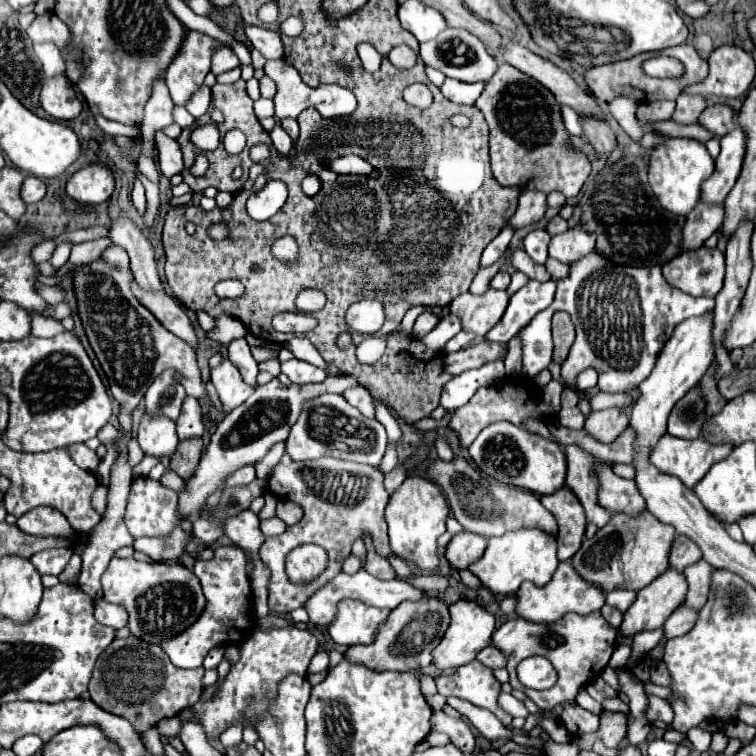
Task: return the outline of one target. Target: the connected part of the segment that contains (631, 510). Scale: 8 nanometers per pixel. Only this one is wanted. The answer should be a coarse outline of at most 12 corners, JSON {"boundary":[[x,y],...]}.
{"boundary":[[596,464],[600,506],[640,516],[646,500],[634,480]]}

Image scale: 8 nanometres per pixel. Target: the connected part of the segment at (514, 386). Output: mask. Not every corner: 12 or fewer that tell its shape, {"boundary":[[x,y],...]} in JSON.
{"boundary":[[528,376],[480,388],[448,426],[468,448],[482,428],[530,418],[552,408]]}

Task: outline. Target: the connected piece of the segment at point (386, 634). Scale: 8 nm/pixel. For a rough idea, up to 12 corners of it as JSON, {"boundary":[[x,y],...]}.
{"boundary":[[426,594],[402,602],[368,646],[344,658],[374,672],[432,662],[448,606]]}

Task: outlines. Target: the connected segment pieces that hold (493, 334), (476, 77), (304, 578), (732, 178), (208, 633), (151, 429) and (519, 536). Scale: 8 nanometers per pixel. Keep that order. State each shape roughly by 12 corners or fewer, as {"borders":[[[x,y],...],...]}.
{"borders":[[[530,280],[484,336],[508,342],[554,300],[556,284]],[[446,28],[420,44],[426,66],[486,82],[496,60],[470,32]],[[296,546],[286,556],[292,584],[310,584],[328,566],[326,550]],[[742,128],[720,138],[714,172],[700,202],[722,204],[738,180],[746,152]],[[216,548],[192,570],[206,606],[160,642],[172,664],[201,667],[212,648],[256,628],[246,558]],[[144,412],[138,442],[158,460],[178,444],[176,424]],[[538,528],[490,538],[468,570],[494,594],[548,584],[556,538]]]}

